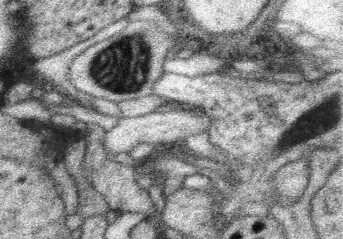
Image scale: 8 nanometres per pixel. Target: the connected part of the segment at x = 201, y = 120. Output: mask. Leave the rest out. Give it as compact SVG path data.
M170 110L167 112L152 112L149 115L144 115L142 111L142 117L139 117L139 113L130 113L126 119L119 118L116 126L112 127L112 129L108 130L104 136L104 144L103 146L107 151L111 151L111 153L124 153L124 151L130 151L132 147L136 147L136 145L140 145L140 143L158 143L159 147L173 149L175 147L175 143L178 141L183 141L186 137L190 135L194 135L194 133L202 133L210 127L211 119L204 113L202 117L194 117L192 113L188 113L188 111L180 110Z

